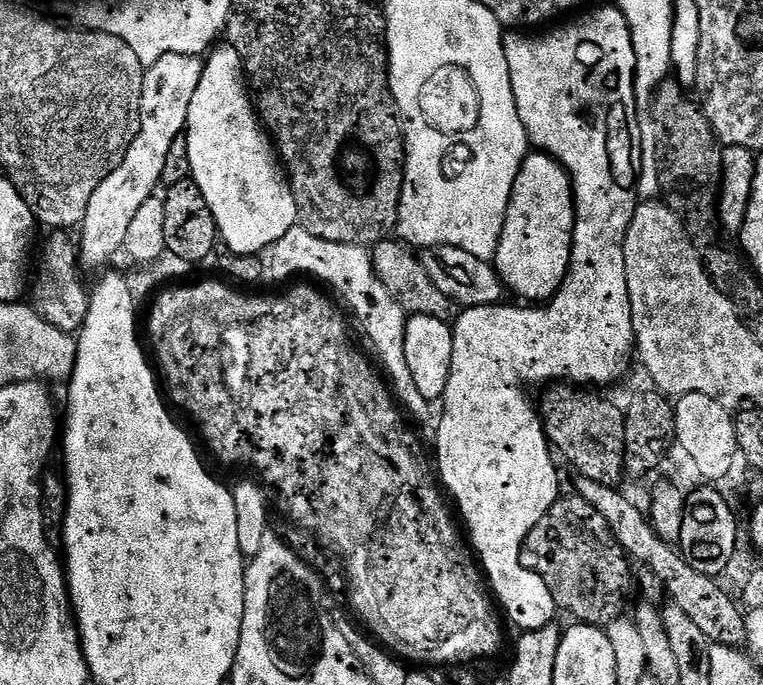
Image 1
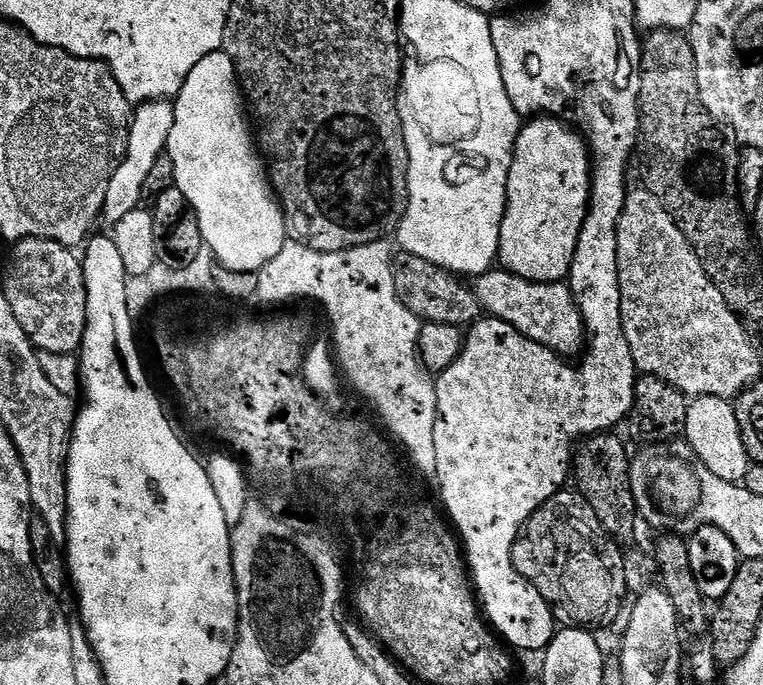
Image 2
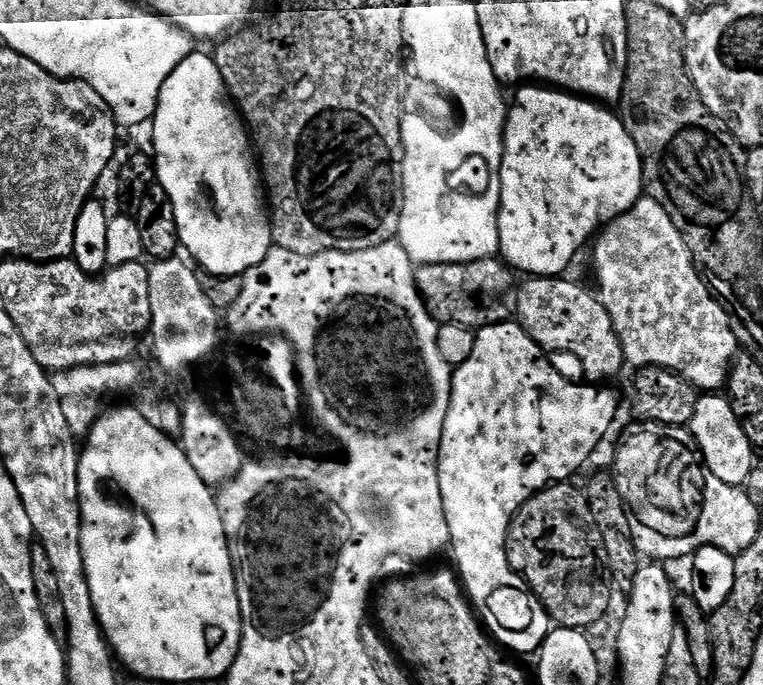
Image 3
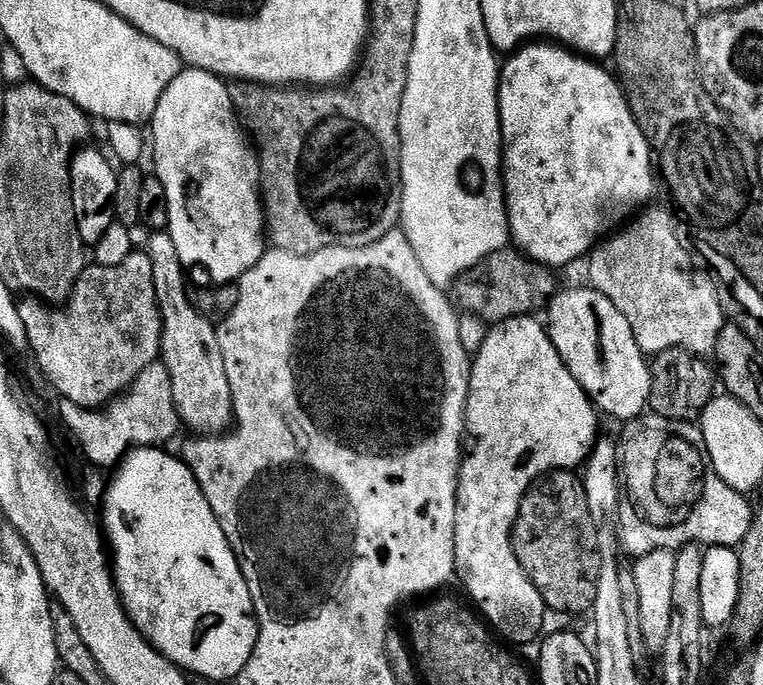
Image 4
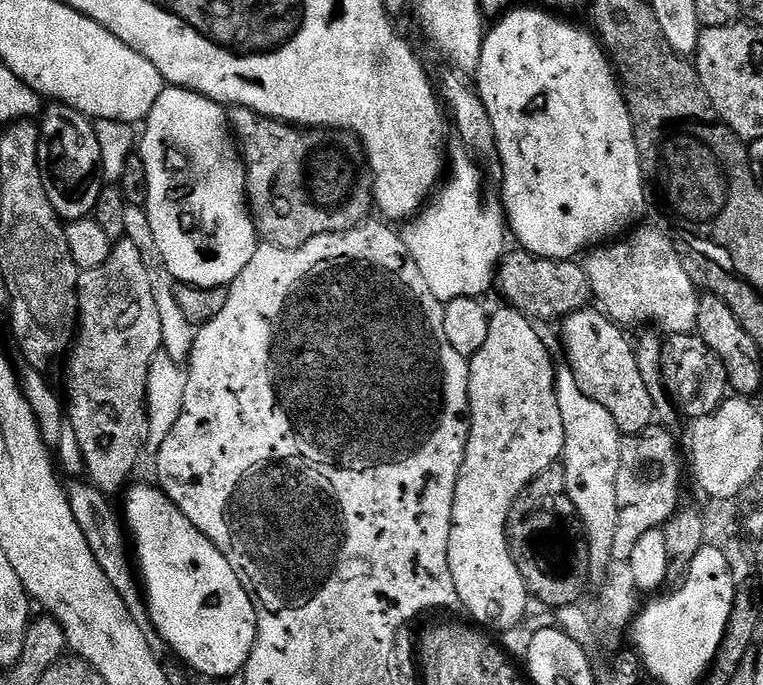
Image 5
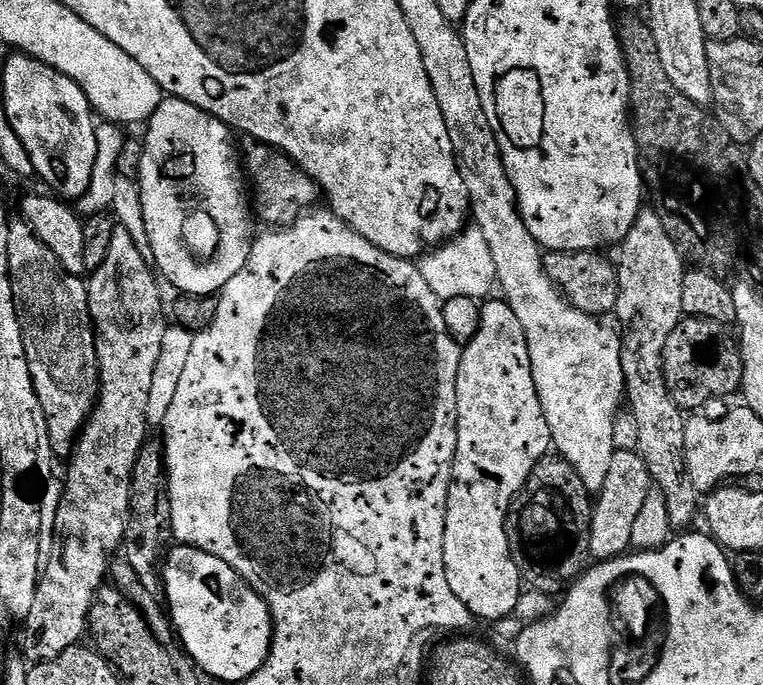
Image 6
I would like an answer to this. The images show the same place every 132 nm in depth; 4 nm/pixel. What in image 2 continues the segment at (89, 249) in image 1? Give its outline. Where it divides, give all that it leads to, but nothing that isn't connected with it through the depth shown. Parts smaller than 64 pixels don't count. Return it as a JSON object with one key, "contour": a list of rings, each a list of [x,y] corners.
{"contour":[[[167,99],[149,100],[147,104],[139,105],[132,114],[132,129],[128,139],[128,149],[124,161],[114,170],[114,178],[110,178],[110,186],[106,189],[103,219],[109,220],[109,225],[115,226],[119,220],[126,218],[135,208],[141,207],[140,199],[144,196],[144,187],[156,168],[156,163],[162,160],[168,146],[168,135],[174,124],[174,107]]]}

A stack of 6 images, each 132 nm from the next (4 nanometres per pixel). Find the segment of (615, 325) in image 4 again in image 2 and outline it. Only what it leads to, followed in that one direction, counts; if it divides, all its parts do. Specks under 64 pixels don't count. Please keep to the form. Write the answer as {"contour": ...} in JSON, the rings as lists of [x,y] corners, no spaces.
{"contour":[[[493,268],[476,278],[471,290],[491,319],[501,320],[526,338],[546,346],[564,358],[579,357],[586,344],[584,319],[567,283],[534,282],[505,268]]]}

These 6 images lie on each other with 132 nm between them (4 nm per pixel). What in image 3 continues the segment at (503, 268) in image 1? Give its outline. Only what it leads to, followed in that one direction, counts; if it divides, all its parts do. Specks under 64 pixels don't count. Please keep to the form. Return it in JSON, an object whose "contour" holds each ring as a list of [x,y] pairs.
{"contour":[[[520,86],[515,92],[504,122],[499,255],[517,273],[526,272],[529,277],[563,277],[584,243],[588,239],[589,243],[609,220],[617,220],[629,212],[645,195],[642,158],[623,119],[608,109],[611,107],[551,86]]]}

